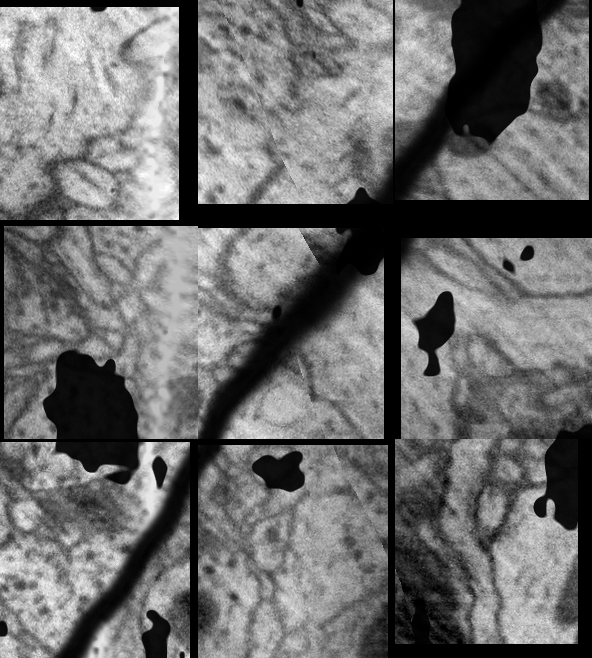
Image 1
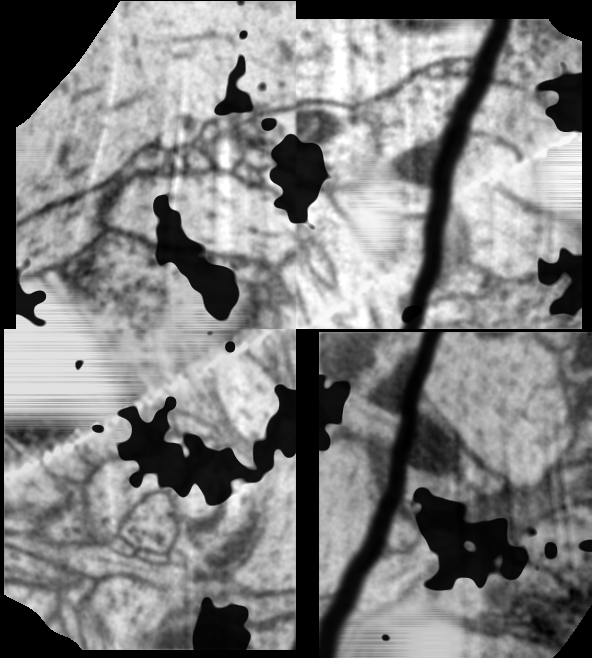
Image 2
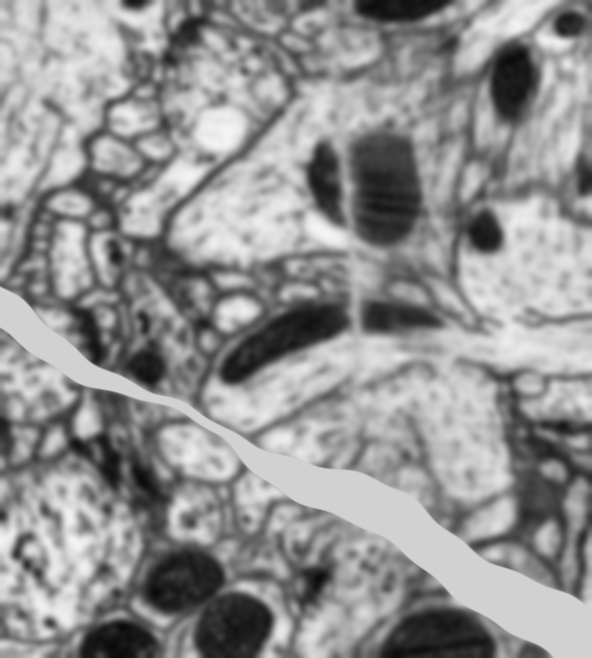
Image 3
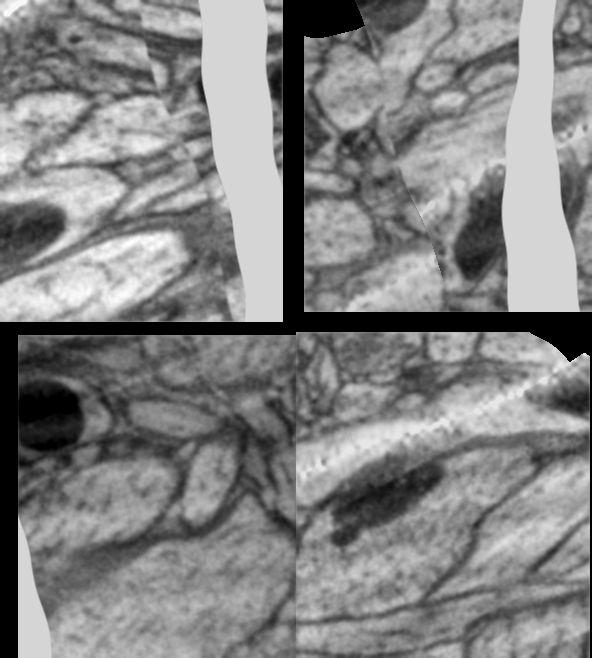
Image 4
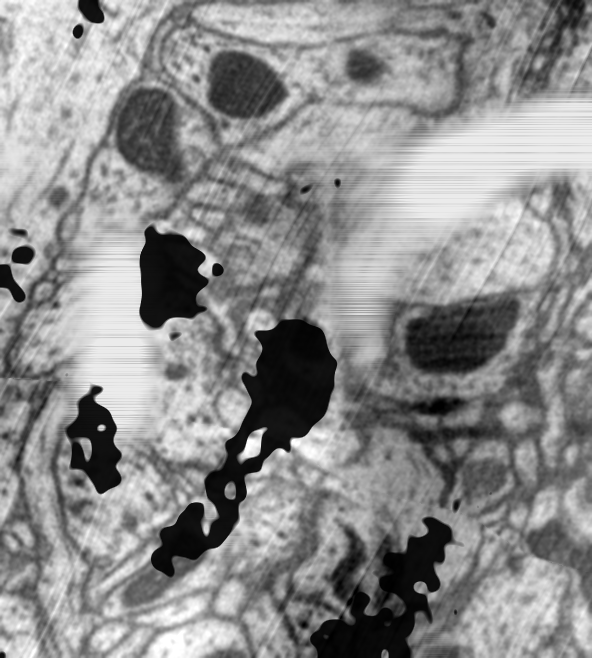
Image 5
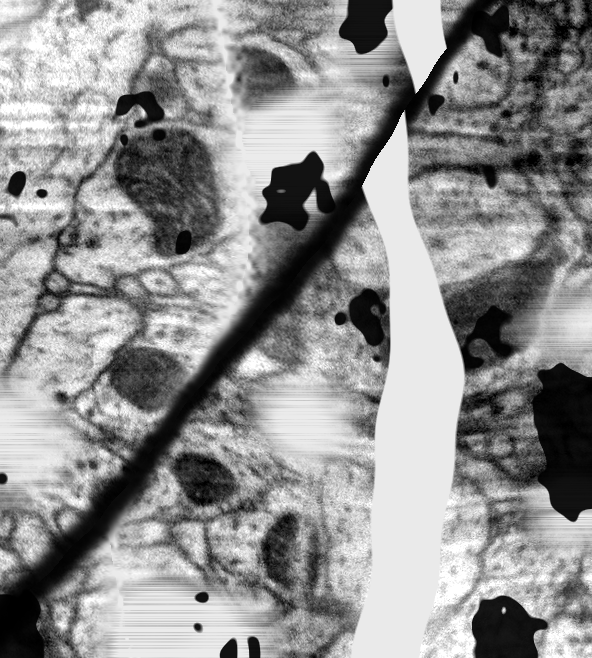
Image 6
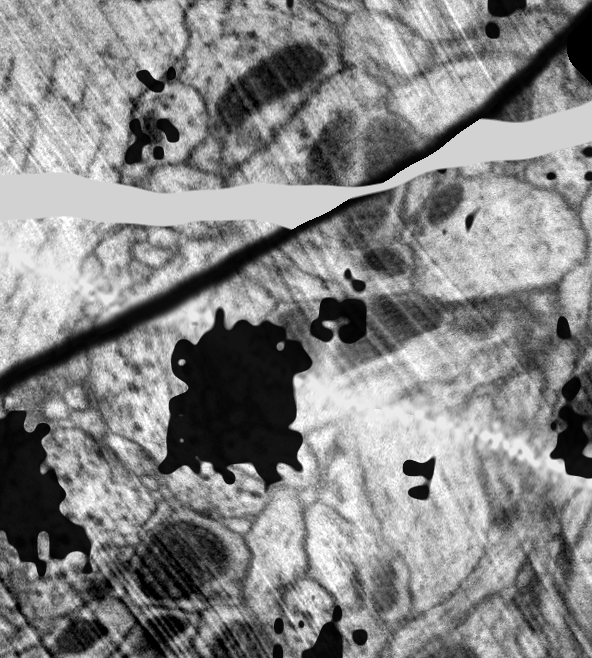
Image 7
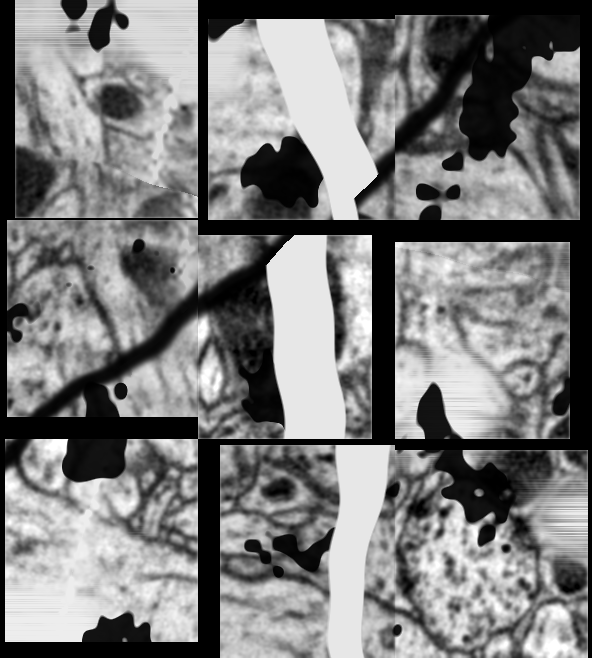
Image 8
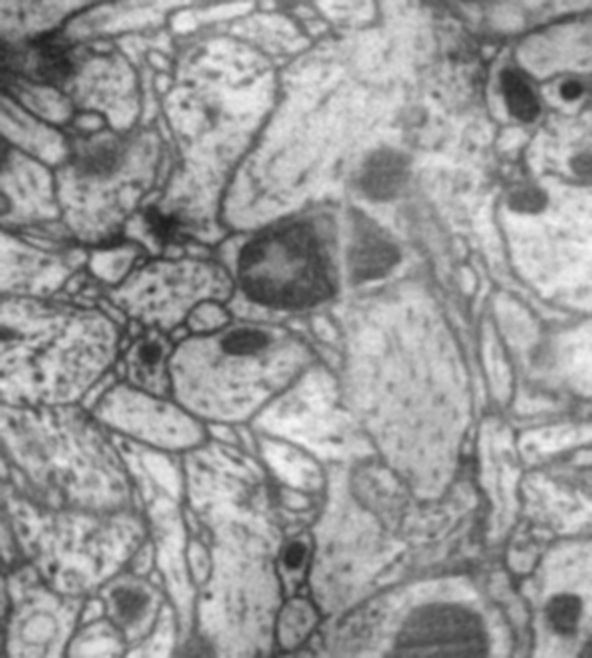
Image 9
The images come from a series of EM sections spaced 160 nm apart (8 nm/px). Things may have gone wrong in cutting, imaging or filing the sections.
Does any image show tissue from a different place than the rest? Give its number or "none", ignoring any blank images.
4

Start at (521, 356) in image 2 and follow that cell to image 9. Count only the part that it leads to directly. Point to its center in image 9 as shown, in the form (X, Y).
(589, 243)

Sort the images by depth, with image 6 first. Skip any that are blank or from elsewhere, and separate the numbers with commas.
6, 5, 2, 7, 8, 3, 1, 9

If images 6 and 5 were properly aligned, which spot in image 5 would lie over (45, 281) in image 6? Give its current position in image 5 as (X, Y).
(42, 264)

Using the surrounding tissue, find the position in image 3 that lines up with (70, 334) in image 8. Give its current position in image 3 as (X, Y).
(243, 96)

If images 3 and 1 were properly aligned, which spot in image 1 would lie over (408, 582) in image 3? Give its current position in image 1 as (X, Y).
(382, 567)

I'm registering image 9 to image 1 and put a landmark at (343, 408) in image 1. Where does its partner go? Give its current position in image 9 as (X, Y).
(392, 475)

